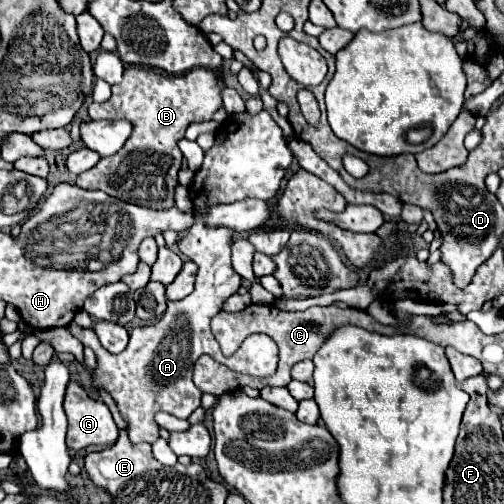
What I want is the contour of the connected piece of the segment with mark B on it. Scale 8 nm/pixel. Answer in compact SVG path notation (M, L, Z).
M126 67L122 83L112 85L112 97L106 103L92 103L88 113L90 119L130 119L134 123L134 135L116 155L100 159L96 167L78 175L76 185L82 189L106 191L138 207L174 207L176 175L182 165L178 139L184 137L190 123L210 121L220 107L222 87L212 69L196 67L182 75L164 75L152 69Z

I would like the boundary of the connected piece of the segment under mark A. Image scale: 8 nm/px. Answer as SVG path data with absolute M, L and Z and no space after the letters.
M198 219L190 231L186 231L186 235L178 241L178 249L198 265L194 293L182 301L168 301L168 309L158 323L134 327L130 331L128 347L122 353L108 353L92 329L70 325L70 331L84 345L94 349L98 357L94 385L104 387L118 403L122 417L128 421L128 435L132 443L154 443L158 439L158 427L154 421L158 411L172 413L178 419L188 419L190 413L200 407L202 391L192 383L192 369L200 355L210 355L228 369L252 377L268 377L276 371L278 347L266 335L256 333L248 336L232 357L224 357L218 341L210 331L210 319L222 309L230 295L238 293L242 285L242 277L230 265L230 247L234 243L234 235L234 229L224 225L212 227L202 219Z

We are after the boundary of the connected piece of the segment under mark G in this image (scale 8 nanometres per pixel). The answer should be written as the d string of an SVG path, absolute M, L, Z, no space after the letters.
M70 381L66 387L64 411L68 417L68 437L70 449L80 451L88 445L114 445L118 439L118 427L110 415L110 409L92 399L82 385Z

